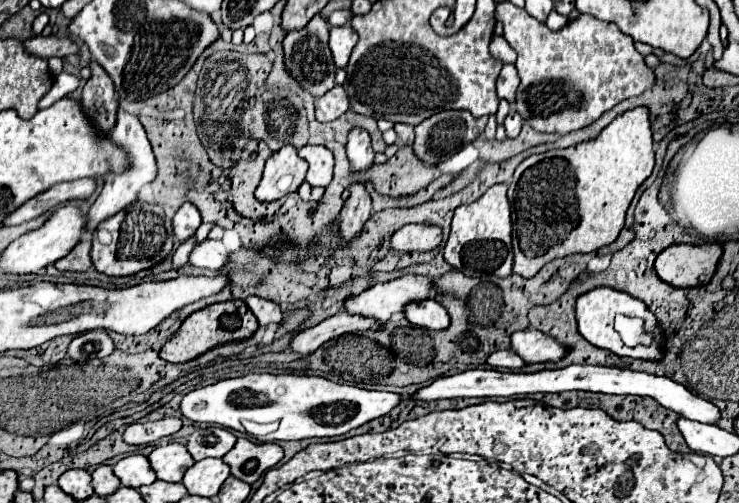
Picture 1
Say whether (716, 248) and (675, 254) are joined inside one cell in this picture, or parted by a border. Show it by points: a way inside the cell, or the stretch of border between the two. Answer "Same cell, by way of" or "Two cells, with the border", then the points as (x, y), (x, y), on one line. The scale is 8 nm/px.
Same cell, by way of (696, 257)

